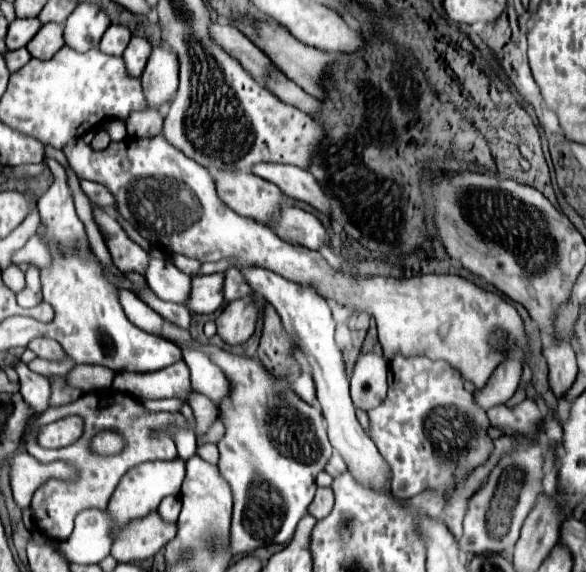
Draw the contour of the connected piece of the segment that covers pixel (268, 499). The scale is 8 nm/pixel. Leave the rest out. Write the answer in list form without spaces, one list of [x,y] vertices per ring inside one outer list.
[[[118,289],[118,301],[136,327],[160,335],[179,347],[206,353],[230,381],[230,393],[218,403],[216,419],[224,423],[224,435],[218,441],[218,467],[234,495],[232,553],[244,555],[264,545],[290,541],[298,521],[306,515],[308,505],[314,499],[316,477],[324,471],[324,465],[332,455],[332,445],[326,437],[326,421],[322,419],[320,409],[302,401],[292,391],[290,379],[270,375],[258,359],[234,355],[216,345],[198,343],[190,331],[160,317],[132,291]]]

